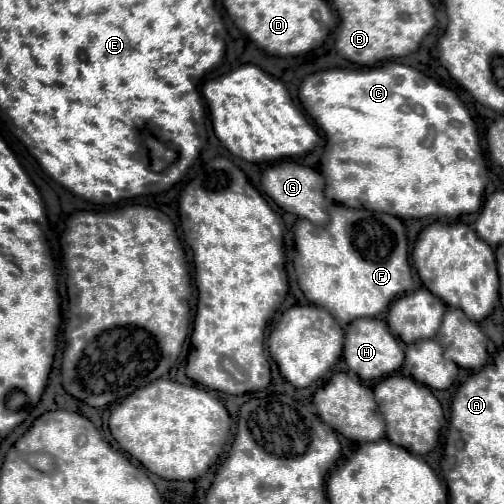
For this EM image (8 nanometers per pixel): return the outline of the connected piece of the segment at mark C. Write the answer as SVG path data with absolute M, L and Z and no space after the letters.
M390 61L372 68L331 68L321 70L321 72L309 74L303 80L301 90L299 90L299 100L301 100L303 108L305 108L305 112L315 120L315 124L321 128L321 132L327 138L319 167L322 176L326 180L325 196L329 200L345 204L345 206L355 206L355 208L361 206L361 208L367 208L367 210L379 210L379 212L395 214L401 220L429 218L429 216L456 220L462 214L471 214L471 212L477 212L481 208L481 198L483 198L483 190L485 190L485 181L482 174L486 170L486 160L479 144L475 122L469 116L469 112L465 110L465 104L455 96L453 90L437 84L433 78L429 78L423 72L419 72L417 68Z

